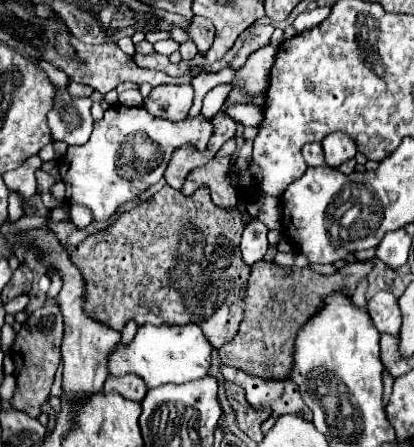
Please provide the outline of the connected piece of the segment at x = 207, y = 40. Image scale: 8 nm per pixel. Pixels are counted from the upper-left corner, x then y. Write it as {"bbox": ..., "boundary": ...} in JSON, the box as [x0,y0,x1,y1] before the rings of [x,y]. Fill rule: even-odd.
{"bbox":[189,17,213,55],"boundary":[[[195,17],[189,25],[189,37],[197,45],[197,53],[205,55],[213,43],[213,23],[205,17]]]}

